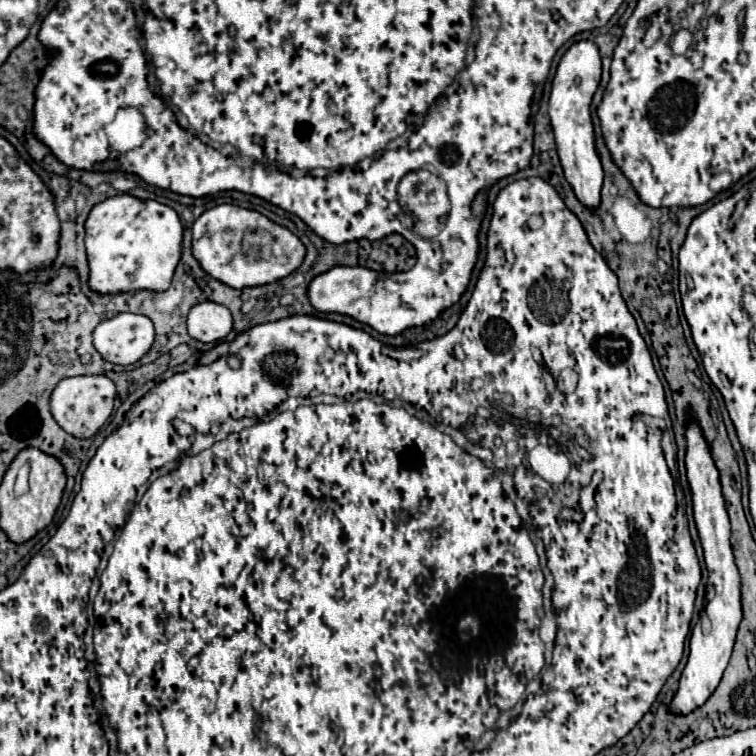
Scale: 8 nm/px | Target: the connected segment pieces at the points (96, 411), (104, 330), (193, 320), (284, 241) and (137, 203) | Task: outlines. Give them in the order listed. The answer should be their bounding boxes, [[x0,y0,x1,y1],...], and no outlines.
[[49,375,117,439],[93,315,153,365],[187,301,233,343],[193,205,305,289],[85,193,183,293]]

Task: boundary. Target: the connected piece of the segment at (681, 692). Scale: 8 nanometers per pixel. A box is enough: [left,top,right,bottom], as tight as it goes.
[669,423,741,713]

